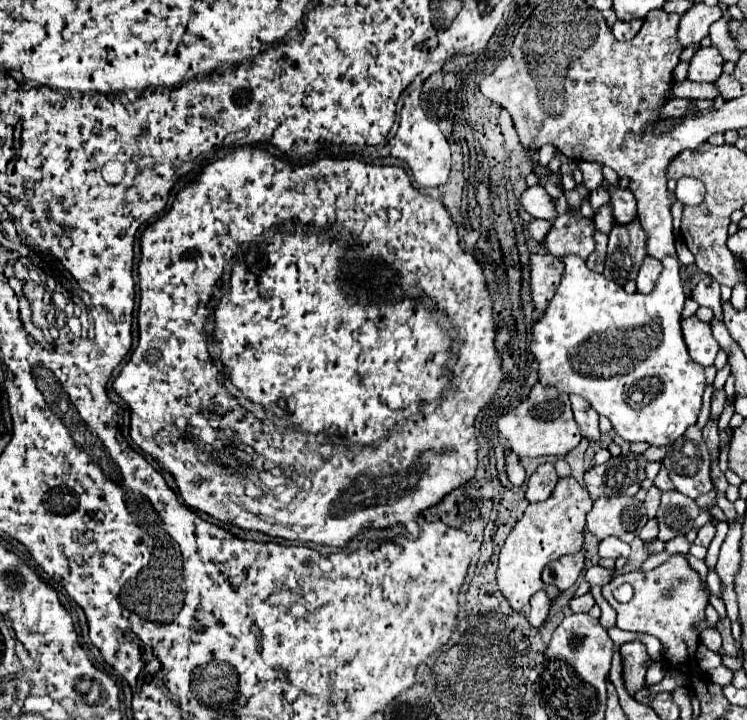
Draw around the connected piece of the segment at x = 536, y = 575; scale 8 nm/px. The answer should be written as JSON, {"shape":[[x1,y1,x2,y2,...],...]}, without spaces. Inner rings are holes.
{"shape":[[560,478,556,490,552,492,548,500,528,504,522,520,518,520,518,524,512,528,498,556,496,582,514,612,518,614,524,612,530,598,538,590,546,588,546,584,540,580,540,572,548,562,560,558,562,554,570,554,578,550,578,540,584,540,584,524,586,524,586,514,590,508,592,508,592,502,590,502,588,490,582,488,574,478],[546,516,550,520,548,530,544,522]]}

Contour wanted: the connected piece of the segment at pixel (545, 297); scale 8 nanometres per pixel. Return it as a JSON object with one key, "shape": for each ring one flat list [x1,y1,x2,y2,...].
{"shape":[[532,254,530,256,530,286,536,310,546,310,556,286,564,274,564,262,556,260,552,254]]}

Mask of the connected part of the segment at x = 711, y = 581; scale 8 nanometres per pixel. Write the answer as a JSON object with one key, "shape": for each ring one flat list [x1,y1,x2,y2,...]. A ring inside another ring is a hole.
{"shape":[[709,569,706,579,706,585,713,595,720,598,720,590,722,590,722,584,720,584,720,579,716,574,715,569]]}

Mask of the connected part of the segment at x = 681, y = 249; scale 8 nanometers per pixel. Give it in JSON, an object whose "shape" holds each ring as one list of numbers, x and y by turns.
{"shape":[[682,238,676,240,675,246,677,250,678,260,681,265,688,266,694,263,695,258,693,254,688,250]]}

